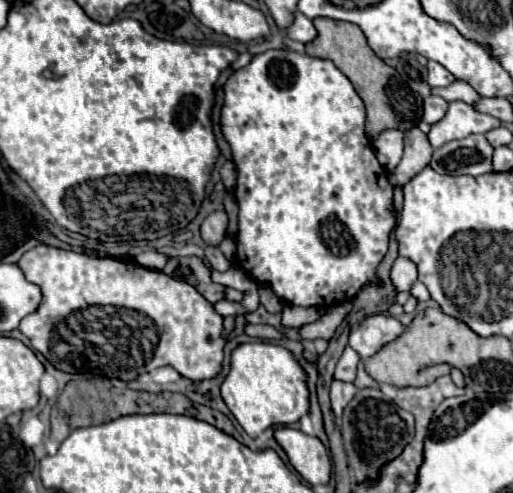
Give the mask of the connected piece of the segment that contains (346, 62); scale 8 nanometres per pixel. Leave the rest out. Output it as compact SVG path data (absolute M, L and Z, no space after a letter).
M314 19L318 37L306 45L306 53L318 59L330 59L354 85L356 93L366 105L366 133L380 135L386 129L408 131L422 121L422 97L416 95L382 59L370 51L362 29L354 23L334 19Z

